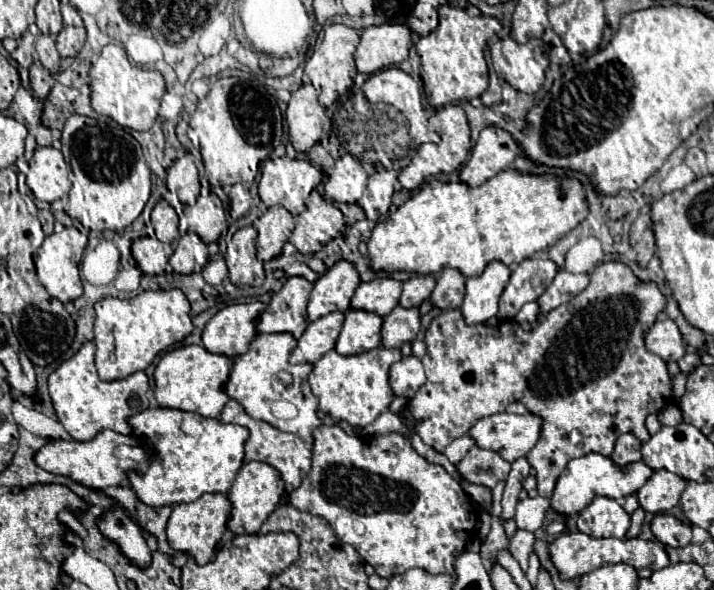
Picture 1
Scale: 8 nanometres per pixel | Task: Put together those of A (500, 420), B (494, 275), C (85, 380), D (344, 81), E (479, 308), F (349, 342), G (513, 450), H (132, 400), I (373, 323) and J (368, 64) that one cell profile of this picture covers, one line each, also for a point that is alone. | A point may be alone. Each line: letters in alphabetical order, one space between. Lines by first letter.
A G
B E
C H
D
F I
J

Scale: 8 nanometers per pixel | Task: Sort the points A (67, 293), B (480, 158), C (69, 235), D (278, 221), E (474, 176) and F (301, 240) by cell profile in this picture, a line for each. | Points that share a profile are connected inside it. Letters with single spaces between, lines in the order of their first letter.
A C
B E
D
F

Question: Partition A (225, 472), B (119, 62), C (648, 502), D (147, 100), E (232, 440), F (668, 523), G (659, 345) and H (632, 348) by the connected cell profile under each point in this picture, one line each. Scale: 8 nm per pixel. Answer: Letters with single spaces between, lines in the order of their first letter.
A E
B D
C
F
G
H

